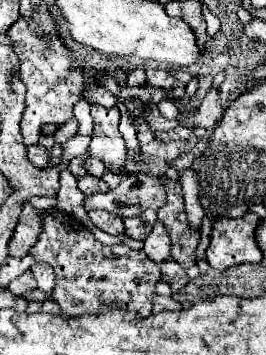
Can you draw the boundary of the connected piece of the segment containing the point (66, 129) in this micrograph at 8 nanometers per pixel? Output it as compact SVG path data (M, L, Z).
M71 118L64 124L61 124L54 134L56 143L64 144L68 139L76 134L76 118Z

